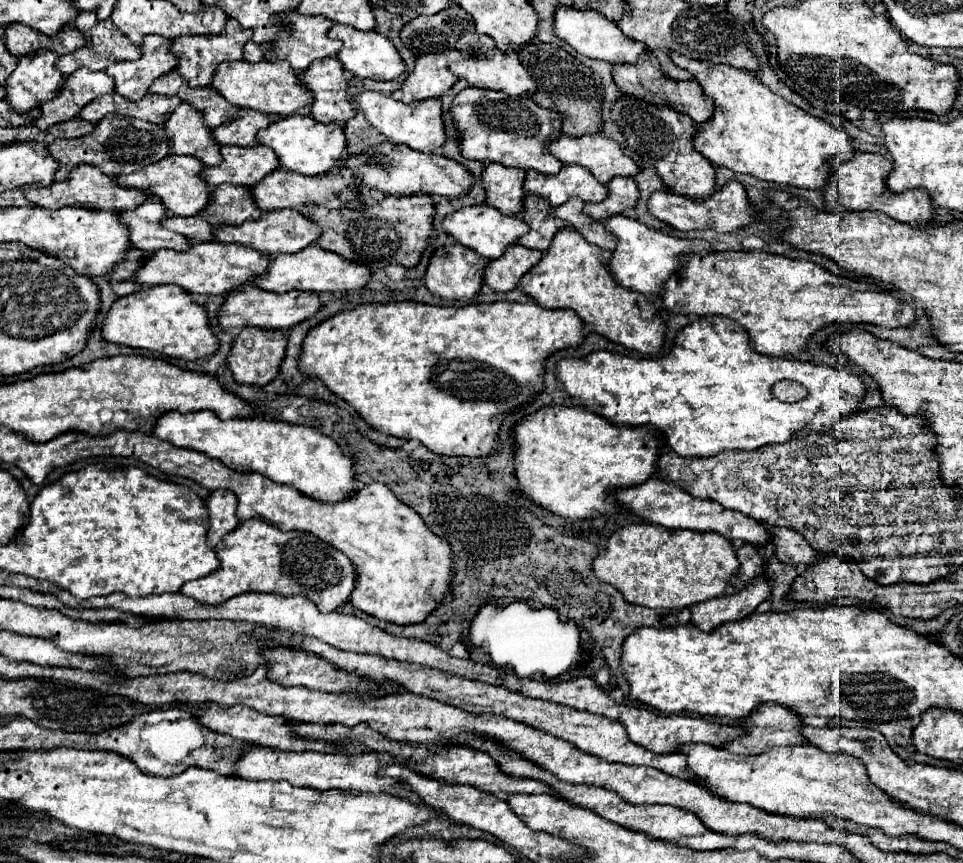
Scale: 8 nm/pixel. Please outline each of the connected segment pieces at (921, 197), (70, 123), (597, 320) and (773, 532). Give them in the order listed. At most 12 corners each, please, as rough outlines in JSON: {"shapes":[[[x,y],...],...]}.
{"shapes":[[[854,152],[832,166],[828,186],[846,210],[876,210],[928,224],[934,208],[920,188],[890,194],[892,162]],[[80,118],[50,126],[50,142],[58,138],[80,138],[94,124]],[[574,228],[520,278],[544,308],[656,354],[664,322]],[[768,526],[776,558],[812,564],[814,548],[794,530]]]}

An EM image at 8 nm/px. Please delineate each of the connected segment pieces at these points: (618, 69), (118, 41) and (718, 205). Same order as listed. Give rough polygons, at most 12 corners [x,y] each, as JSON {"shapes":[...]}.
{"shapes":[[[652,52],[612,64],[622,94],[670,106],[696,124],[712,104],[696,80],[662,74]],[[94,12],[76,28],[86,44],[62,54],[56,68],[72,74],[86,66],[104,70],[120,60],[136,60],[140,48]],[[734,178],[704,200],[656,190],[648,214],[678,230],[736,232],[752,222]]]}

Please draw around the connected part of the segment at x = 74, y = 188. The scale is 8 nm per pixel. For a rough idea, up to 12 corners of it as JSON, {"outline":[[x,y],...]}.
{"outline":[[72,168],[68,180],[26,186],[44,208],[128,210],[146,192],[120,188],[100,168]]}

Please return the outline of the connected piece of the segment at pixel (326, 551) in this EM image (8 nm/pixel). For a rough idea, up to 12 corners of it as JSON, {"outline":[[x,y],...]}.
{"outline":[[244,520],[214,548],[220,568],[180,594],[244,592],[348,602],[352,562],[308,532]]}

